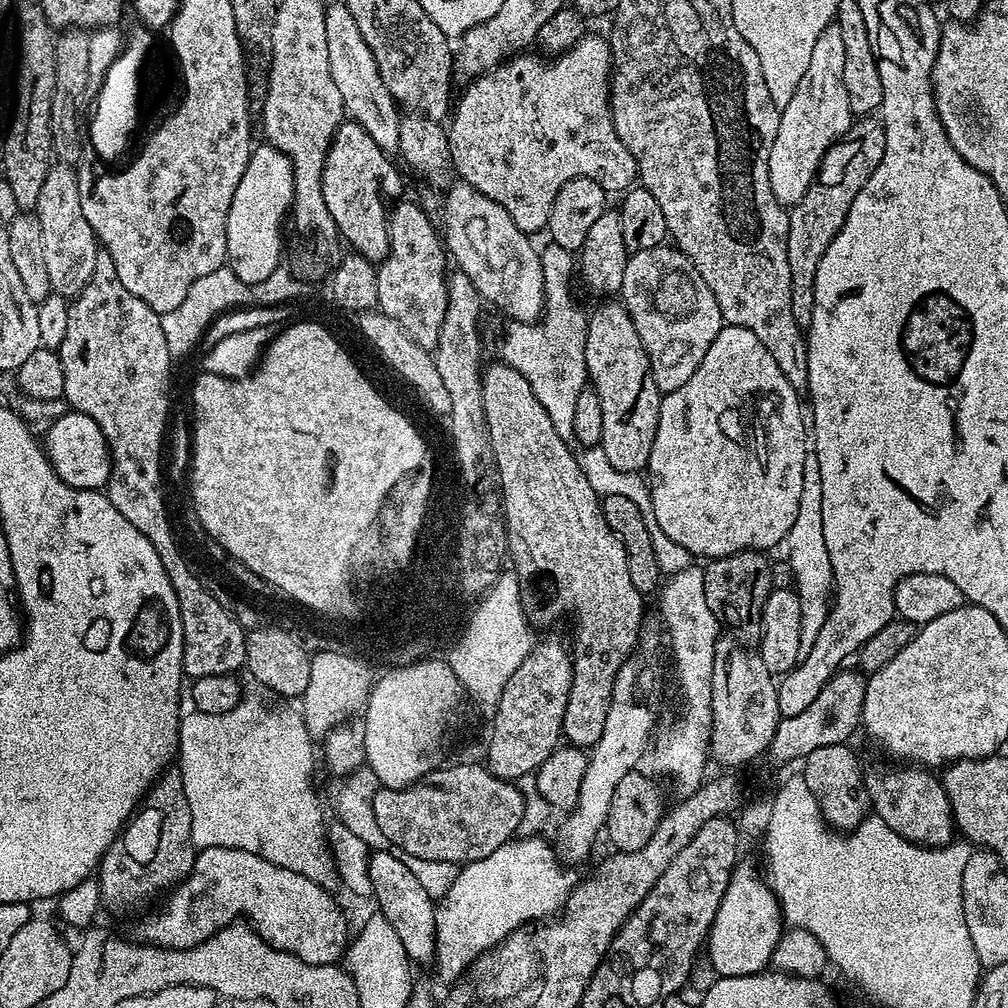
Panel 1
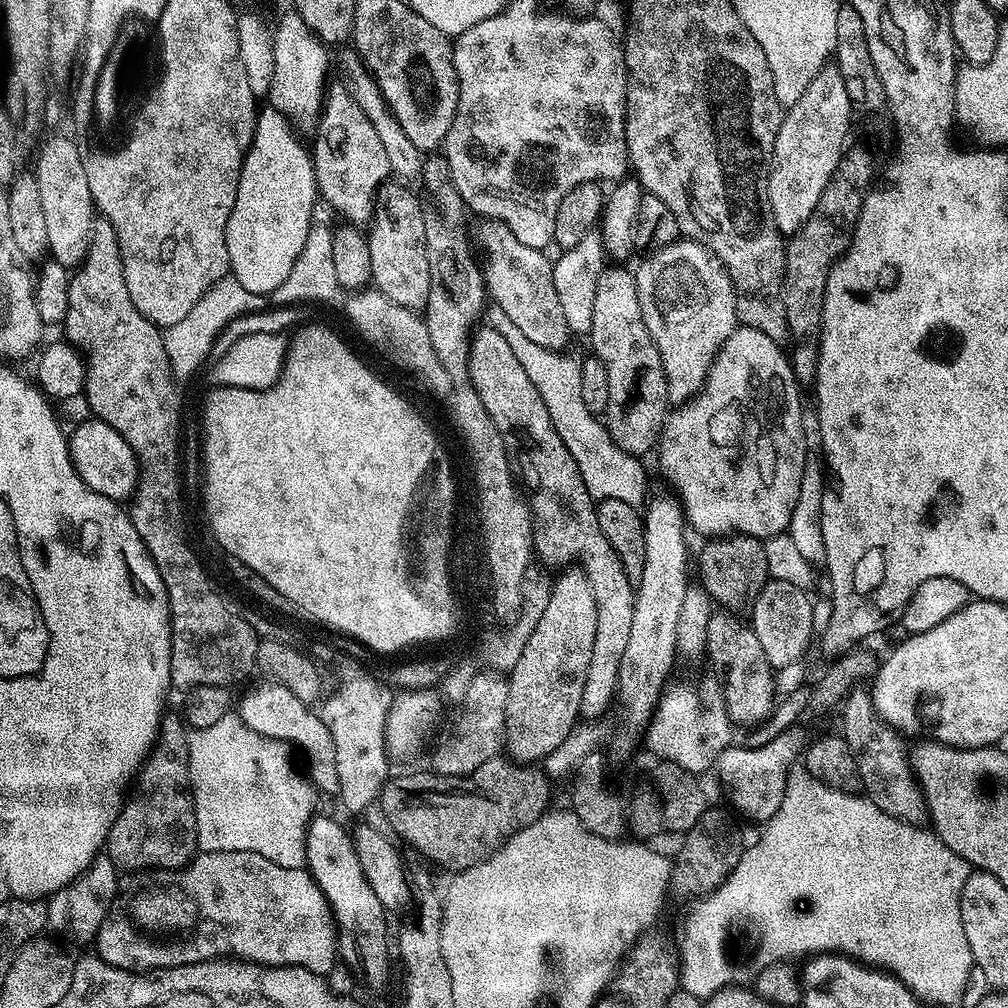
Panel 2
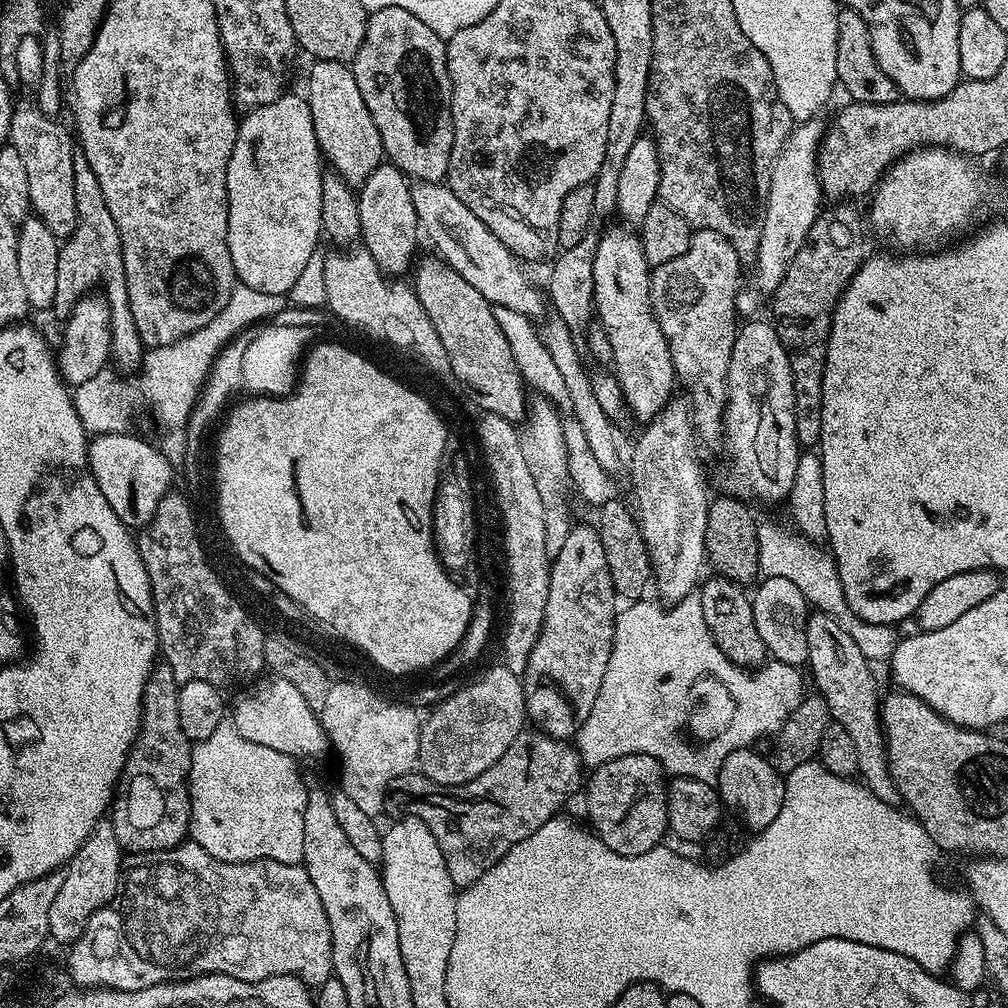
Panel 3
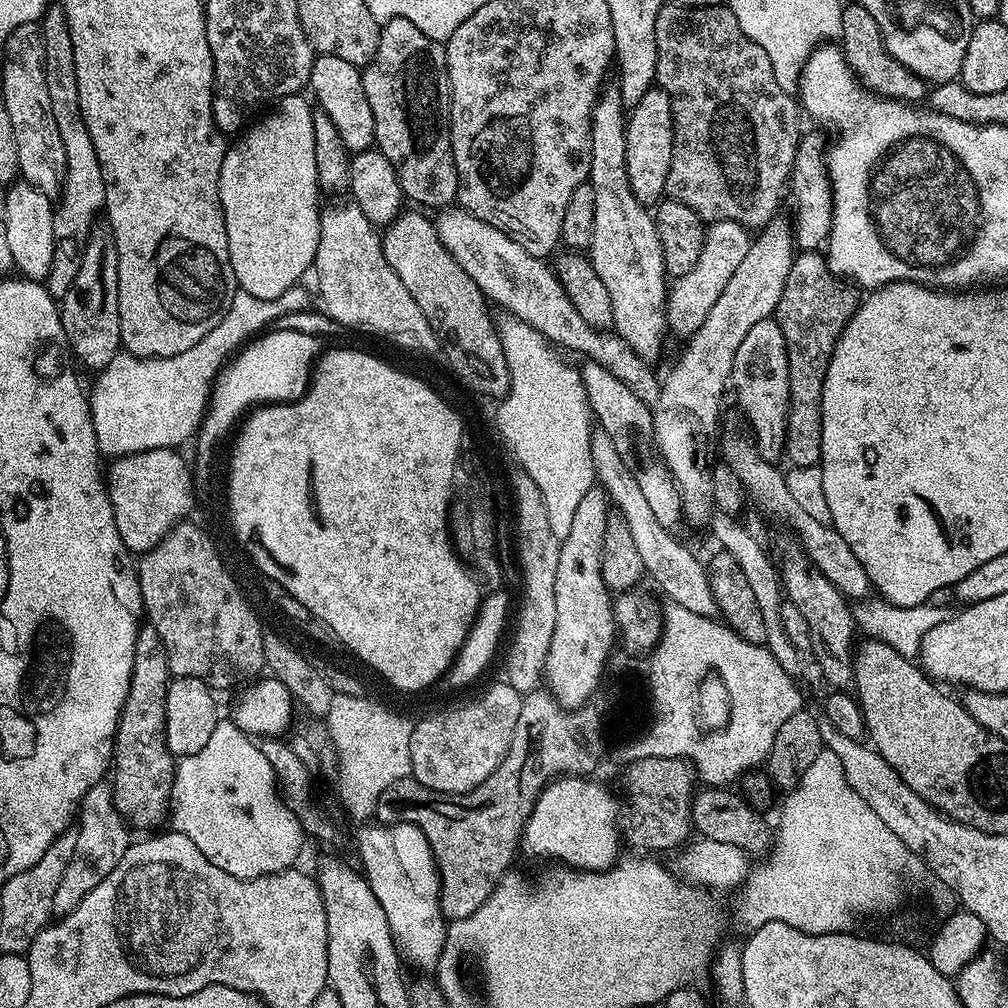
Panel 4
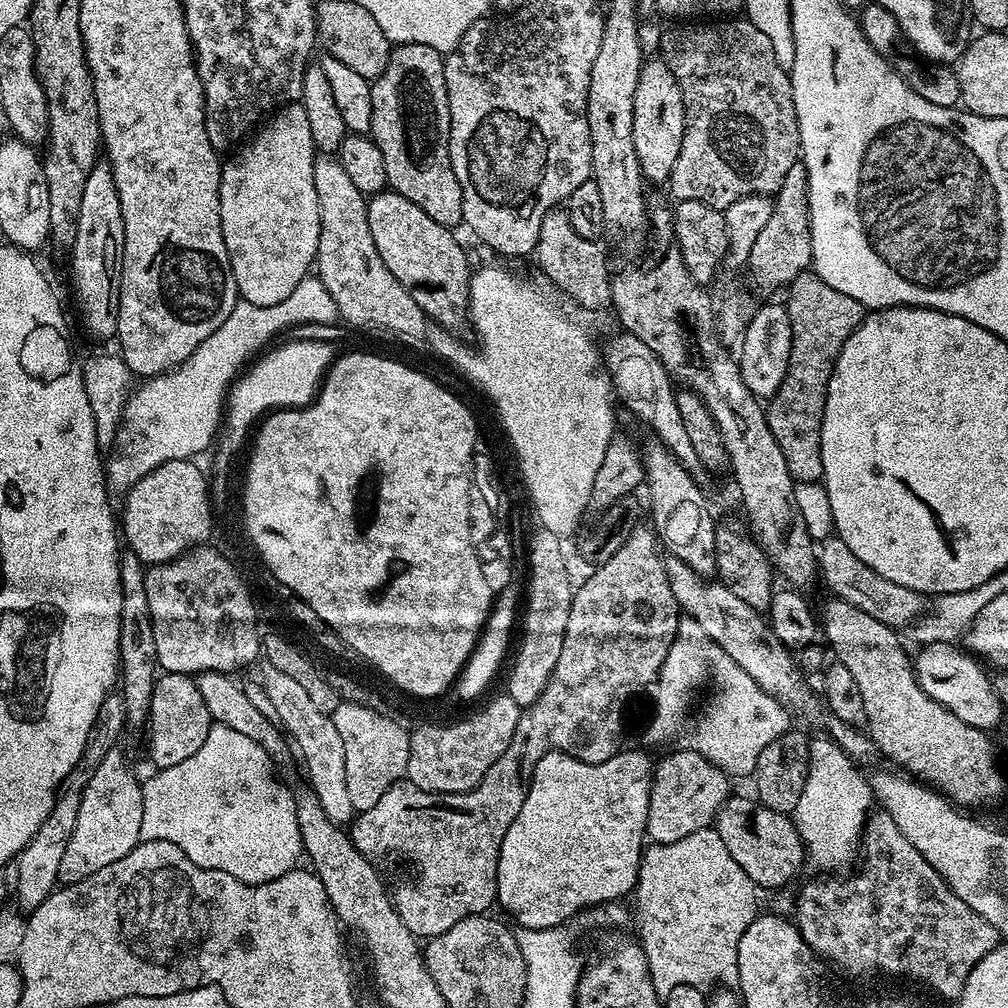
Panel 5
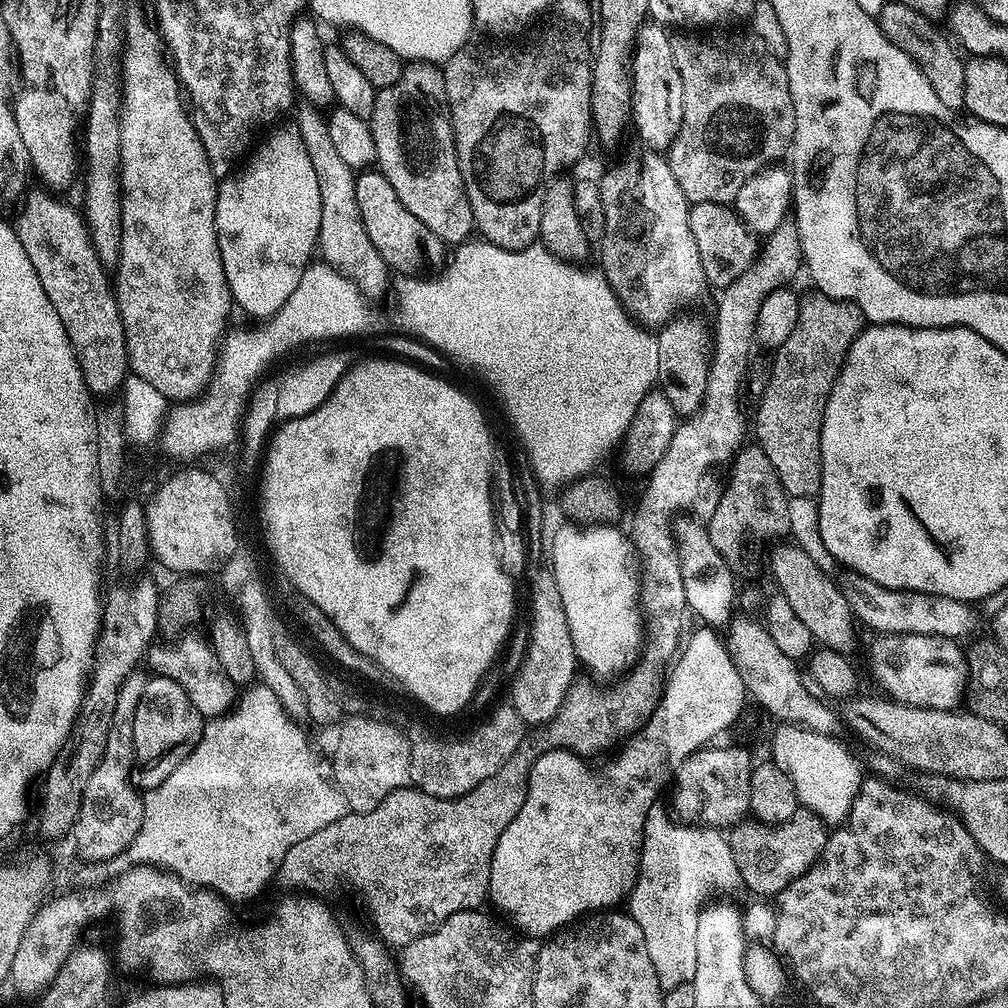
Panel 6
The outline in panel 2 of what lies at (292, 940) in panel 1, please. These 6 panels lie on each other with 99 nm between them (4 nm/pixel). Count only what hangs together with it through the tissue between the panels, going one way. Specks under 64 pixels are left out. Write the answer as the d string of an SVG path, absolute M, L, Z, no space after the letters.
M200 852L179 870L144 870L131 876L134 877L126 881L125 884L123 881L117 887L112 909L106 914L94 941L95 951L108 964L129 970L155 970L177 968L217 958L241 958L250 960L254 964L289 964L327 977L328 972L338 962L336 919L332 917L332 908L328 905L328 899L322 894L322 890L316 885L314 878L304 868L278 866L274 862L262 858L262 854L254 854L253 852Z

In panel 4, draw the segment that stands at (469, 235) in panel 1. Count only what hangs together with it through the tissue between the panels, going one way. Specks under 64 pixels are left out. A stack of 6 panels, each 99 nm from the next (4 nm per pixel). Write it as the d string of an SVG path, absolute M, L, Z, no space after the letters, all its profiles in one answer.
M602 431L593 435L592 461L599 487L608 493L615 511L620 512L622 518L626 518L626 526L630 526L630 535L634 537L634 546L642 558L647 579L652 579L668 595L667 599L671 603L686 606L686 610L694 610L694 614L715 617L718 609L702 560L700 564L699 558L682 541L675 540L673 533L664 528L662 522L658 522L658 517L651 512L642 489L638 487L635 471L629 461L624 460L618 450L614 450L614 442L610 442L610 438Z

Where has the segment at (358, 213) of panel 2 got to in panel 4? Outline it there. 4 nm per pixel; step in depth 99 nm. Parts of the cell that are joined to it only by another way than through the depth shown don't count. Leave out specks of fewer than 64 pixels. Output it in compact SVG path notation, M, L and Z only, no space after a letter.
M317 55L312 62L310 78L308 79L310 92L316 95L319 109L327 113L334 126L338 129L338 135L349 153L369 151L375 145L376 131L374 130L374 114L370 110L370 102L366 102L366 90L364 89L364 77L361 69L354 67L343 58Z

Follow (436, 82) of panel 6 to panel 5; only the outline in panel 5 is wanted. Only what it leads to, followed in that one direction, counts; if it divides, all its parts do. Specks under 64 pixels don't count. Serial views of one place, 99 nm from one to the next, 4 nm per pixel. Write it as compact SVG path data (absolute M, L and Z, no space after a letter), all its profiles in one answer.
M397 44L392 48L390 62L386 70L372 85L372 141L382 150L382 159L386 162L386 178L391 191L410 198L414 206L426 210L434 222L450 229L463 221L462 186L454 166L450 162L450 102L446 94L444 77L444 56L425 44Z

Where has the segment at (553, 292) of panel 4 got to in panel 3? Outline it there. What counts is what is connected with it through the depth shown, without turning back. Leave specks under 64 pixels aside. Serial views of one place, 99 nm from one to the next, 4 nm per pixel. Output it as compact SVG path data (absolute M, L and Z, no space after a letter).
M425 180L413 181L411 197L421 229L425 237L427 239L429 237L436 246L435 251L456 273L461 274L466 282L470 282L483 297L487 298L490 304L505 305L507 309L527 316L535 316L534 314L539 312L542 298L535 286L528 280L519 257L513 255L508 245L499 236L494 235L489 227L461 199L458 199L451 188L443 183L427 183Z

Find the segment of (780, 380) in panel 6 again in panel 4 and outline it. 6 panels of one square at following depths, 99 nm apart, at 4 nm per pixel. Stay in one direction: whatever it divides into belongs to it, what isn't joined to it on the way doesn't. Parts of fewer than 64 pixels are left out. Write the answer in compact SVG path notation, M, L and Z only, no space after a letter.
M801 251L793 260L786 286L782 286L782 298L778 298L774 313L776 325L782 330L782 338L786 338L790 398L784 456L793 468L817 466L820 463L822 386L826 382L826 370L830 370L830 358L838 338L856 312L857 303L857 289L833 276L827 259L819 251Z

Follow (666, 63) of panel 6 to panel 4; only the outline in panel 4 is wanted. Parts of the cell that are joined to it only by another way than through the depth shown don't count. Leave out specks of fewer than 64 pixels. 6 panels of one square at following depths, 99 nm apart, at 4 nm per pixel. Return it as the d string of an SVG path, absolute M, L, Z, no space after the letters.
M653 86L643 94L641 101L630 108L626 123L626 178L630 178L630 190L634 190L638 202L655 206L665 199L666 174L670 174L674 150L670 98L659 86Z

